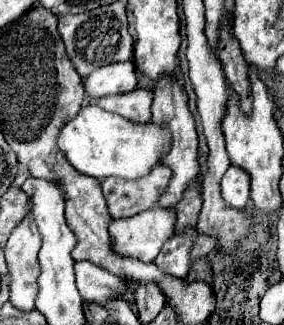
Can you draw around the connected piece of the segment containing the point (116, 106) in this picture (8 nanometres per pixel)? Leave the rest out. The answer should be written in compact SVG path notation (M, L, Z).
M135 88L127 94L115 94L115 96L105 96L99 100L89 100L109 112L115 112L131 122L137 124L149 124L151 120L151 102L153 102L153 92L145 92L141 88Z

